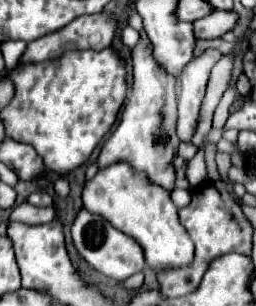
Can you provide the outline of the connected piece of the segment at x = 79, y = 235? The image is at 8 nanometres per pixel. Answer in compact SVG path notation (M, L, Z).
M81 210L71 226L71 238L73 244L77 248L77 252L101 274L121 282L127 280L129 276L141 272L145 268L145 258L143 258L143 250L141 246L127 234L119 232L117 228L113 228L103 216L91 214L89 210Z

